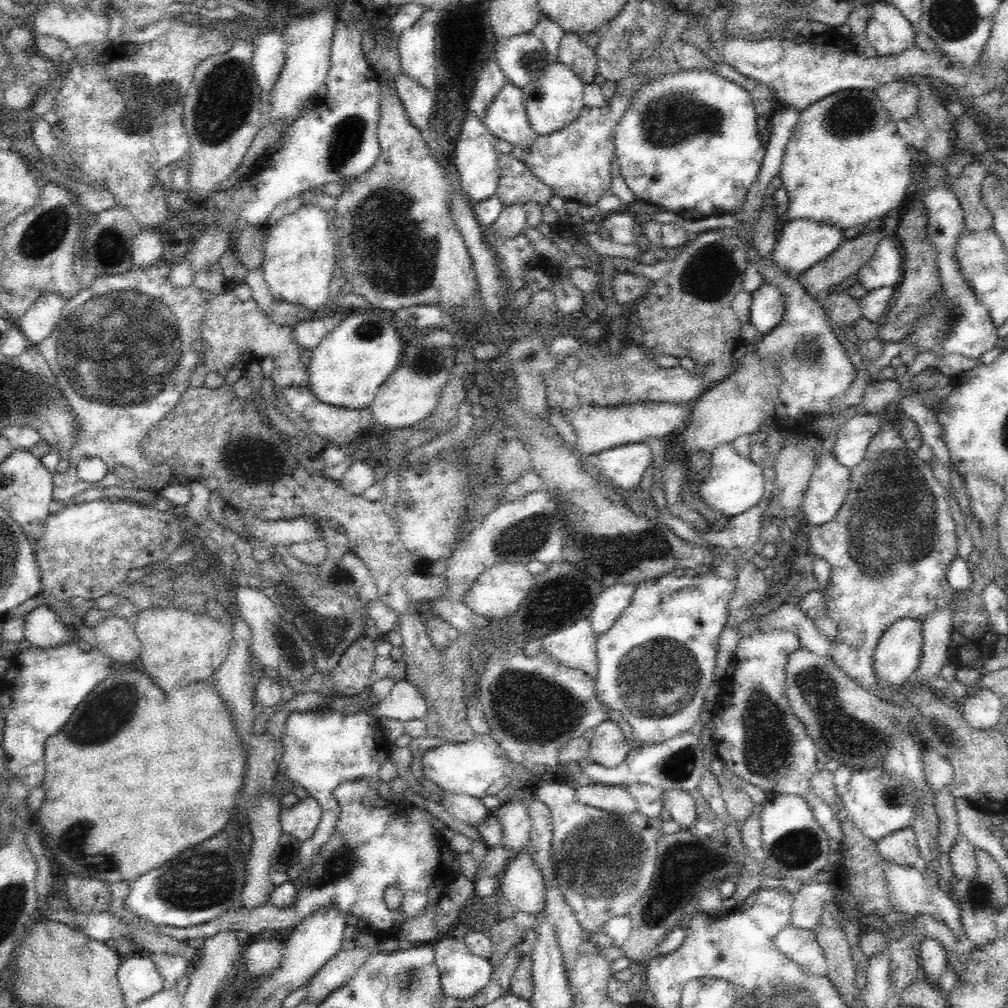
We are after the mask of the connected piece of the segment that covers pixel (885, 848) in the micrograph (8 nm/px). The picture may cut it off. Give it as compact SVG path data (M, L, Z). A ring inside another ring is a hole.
M910 826L879 840L877 849L885 861L902 866L913 866L920 857L917 840Z

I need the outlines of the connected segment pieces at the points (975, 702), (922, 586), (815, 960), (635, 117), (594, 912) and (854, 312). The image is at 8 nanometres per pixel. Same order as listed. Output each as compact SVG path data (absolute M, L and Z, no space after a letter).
M981 688L973 696L966 696L962 703L964 708L961 714L965 723L978 730L997 728L997 723L1006 710L1000 694L990 688Z
M884 420L882 422L882 428L878 430L878 434L874 435L874 438L870 441L868 445L864 460L850 469L850 489L840 510L838 510L837 515L834 516L830 522L825 522L820 526L813 526L810 532L810 544L808 547L801 547L801 549L816 557L823 558L826 562L830 563L830 582L824 585L822 590L824 596L824 611L826 611L826 616L832 618L836 621L838 632L832 639L834 641L834 648L832 648L832 654L830 658L832 661L840 667L846 674L851 678L855 679L860 687L864 686L870 693L877 694L880 692L879 685L876 684L877 675L875 674L875 668L873 665L873 654L880 640L882 634L885 630L901 618L913 618L922 622L928 614L932 614L936 609L942 608L950 604L951 600L957 595L955 591L949 584L946 576L946 570L950 563L957 557L957 536L955 529L955 522L951 515L950 505L949 505L949 490L944 487L930 471L930 465L928 462L922 461L916 456L916 451L906 447L903 440L898 433L899 430L892 427L892 424Z
M787 926L773 938L777 949L814 977L828 975L828 963L812 930Z
M678 70L666 76L651 79L634 94L629 109L620 118L618 126L614 130L615 156L619 163L619 173L624 178L628 188L634 193L636 200L658 206L662 210L676 212L682 219L704 219L706 217L732 214L736 209L743 206L745 198L754 184L760 170L765 147L760 143L756 127L756 113L750 93L737 82L718 76L712 70Z
M569 782L542 783L533 794L551 812L553 838L550 857L554 861L556 880L583 930L598 932L613 916L628 915L634 903L648 889L653 877L657 840L664 835L663 822L658 818L650 819L638 811L620 815L584 804L576 798L575 786Z
M835 290L822 298L826 314L832 323L837 324L840 329L853 325L862 317L859 300L846 292Z

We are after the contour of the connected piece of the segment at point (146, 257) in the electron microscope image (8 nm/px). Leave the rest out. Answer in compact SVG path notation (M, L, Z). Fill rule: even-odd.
M143 229L131 245L131 267L151 266L163 256L162 238L156 229Z

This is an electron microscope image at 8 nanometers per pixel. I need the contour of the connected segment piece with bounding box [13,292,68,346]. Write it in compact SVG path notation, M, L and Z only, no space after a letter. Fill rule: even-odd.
M42 293L13 325L20 329L31 345L36 346L54 332L67 299L60 293Z

